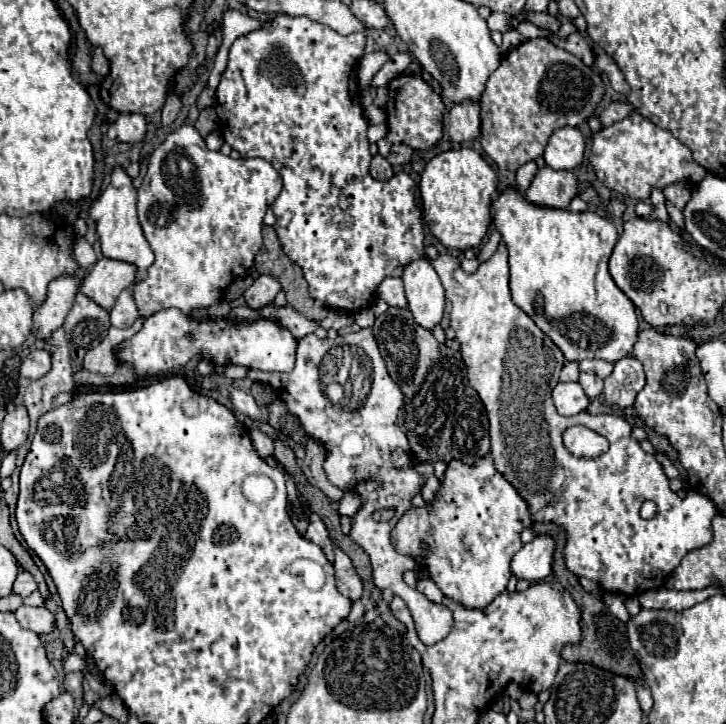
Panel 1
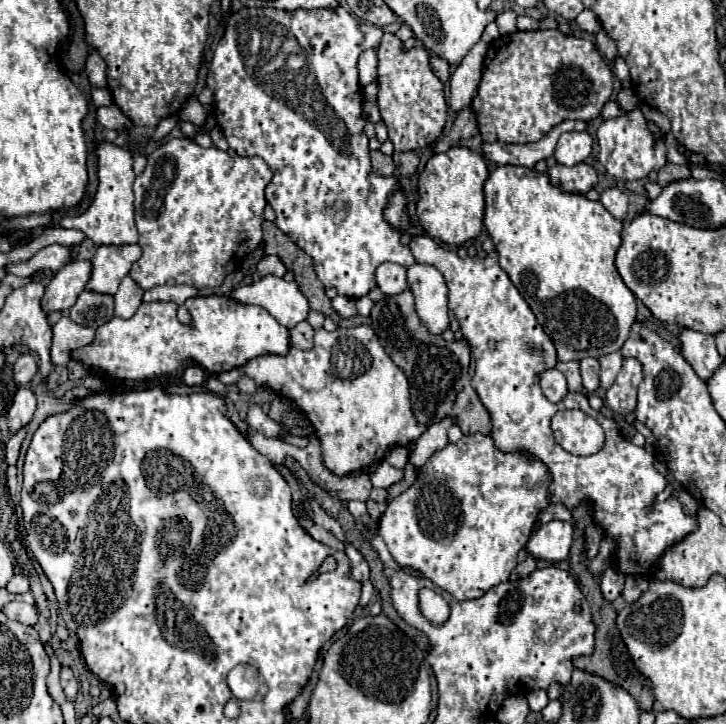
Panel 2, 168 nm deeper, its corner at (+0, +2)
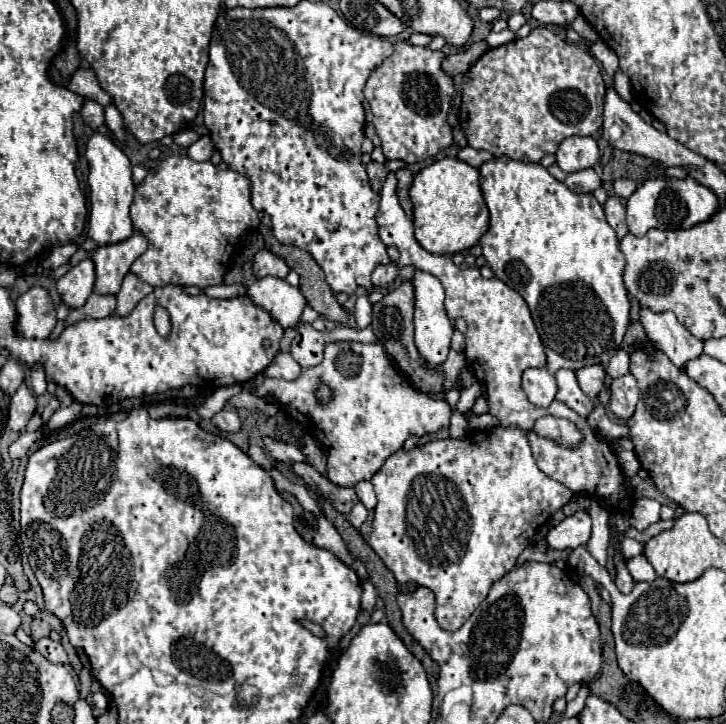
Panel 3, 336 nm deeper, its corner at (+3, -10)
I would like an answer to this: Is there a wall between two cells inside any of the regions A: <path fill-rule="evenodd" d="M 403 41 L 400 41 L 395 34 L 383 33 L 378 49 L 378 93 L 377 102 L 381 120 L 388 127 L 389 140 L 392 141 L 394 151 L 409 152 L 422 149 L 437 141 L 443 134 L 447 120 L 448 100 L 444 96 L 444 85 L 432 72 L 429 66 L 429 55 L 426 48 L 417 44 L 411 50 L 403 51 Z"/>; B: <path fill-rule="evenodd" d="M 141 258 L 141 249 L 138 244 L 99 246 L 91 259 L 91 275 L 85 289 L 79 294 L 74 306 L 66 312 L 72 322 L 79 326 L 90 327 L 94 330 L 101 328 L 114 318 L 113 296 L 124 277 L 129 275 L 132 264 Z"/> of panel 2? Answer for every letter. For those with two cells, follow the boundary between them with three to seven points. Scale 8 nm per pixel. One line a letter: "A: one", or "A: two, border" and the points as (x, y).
A: one
B: two, border (84, 289), (98, 292), (112, 296)

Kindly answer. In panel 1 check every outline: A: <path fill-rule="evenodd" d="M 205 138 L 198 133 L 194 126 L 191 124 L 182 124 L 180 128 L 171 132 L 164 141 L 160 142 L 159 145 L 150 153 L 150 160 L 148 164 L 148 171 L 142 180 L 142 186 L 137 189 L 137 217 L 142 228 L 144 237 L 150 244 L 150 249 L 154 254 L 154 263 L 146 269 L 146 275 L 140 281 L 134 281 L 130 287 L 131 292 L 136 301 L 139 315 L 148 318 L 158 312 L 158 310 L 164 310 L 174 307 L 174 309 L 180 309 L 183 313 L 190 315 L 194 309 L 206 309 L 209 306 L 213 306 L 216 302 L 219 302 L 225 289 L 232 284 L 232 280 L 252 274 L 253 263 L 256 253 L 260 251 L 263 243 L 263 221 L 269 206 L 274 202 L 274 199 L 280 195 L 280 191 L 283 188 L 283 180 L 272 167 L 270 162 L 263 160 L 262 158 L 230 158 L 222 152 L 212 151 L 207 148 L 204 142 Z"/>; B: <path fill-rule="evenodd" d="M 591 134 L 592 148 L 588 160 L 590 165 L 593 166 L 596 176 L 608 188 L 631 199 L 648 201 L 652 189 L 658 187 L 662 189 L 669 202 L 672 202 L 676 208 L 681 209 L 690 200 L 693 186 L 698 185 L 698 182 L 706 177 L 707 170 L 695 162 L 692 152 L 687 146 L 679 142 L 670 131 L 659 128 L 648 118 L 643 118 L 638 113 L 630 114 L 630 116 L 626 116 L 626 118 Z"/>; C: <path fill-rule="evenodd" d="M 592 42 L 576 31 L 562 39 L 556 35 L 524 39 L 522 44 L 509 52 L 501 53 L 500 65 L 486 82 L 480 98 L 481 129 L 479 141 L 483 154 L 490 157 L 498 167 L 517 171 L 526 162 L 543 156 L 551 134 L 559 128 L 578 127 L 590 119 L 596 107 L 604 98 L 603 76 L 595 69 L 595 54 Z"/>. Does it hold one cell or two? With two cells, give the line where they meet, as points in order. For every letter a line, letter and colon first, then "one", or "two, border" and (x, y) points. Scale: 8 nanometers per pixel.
A: one
B: two, border (692, 187), (685, 181), (675, 181), (662, 189)
C: two, border (549, 37), (555, 45), (570, 51), (588, 65), (593, 66)

